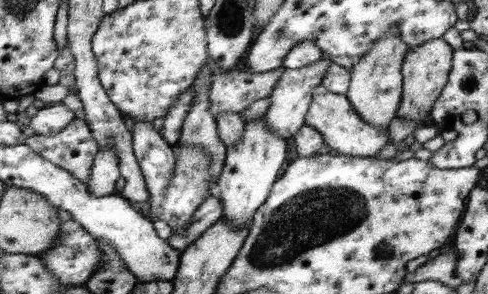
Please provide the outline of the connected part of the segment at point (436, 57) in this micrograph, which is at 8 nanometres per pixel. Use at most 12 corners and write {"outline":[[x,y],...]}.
{"outline":[[431,39],[406,52],[398,117],[428,123],[447,84],[452,47]]}

